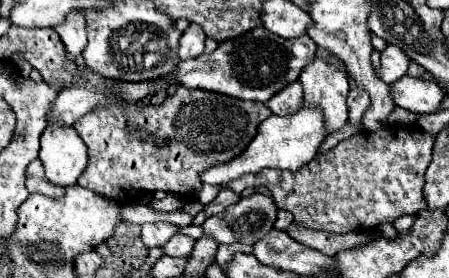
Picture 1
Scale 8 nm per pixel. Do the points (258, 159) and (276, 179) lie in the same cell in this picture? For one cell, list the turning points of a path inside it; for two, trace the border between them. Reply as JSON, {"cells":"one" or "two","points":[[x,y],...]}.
{"cells":"two","points":[[227,184],[234,179],[240,178],[242,175],[259,173],[267,168],[296,172],[302,169],[304,165],[312,162]]}

